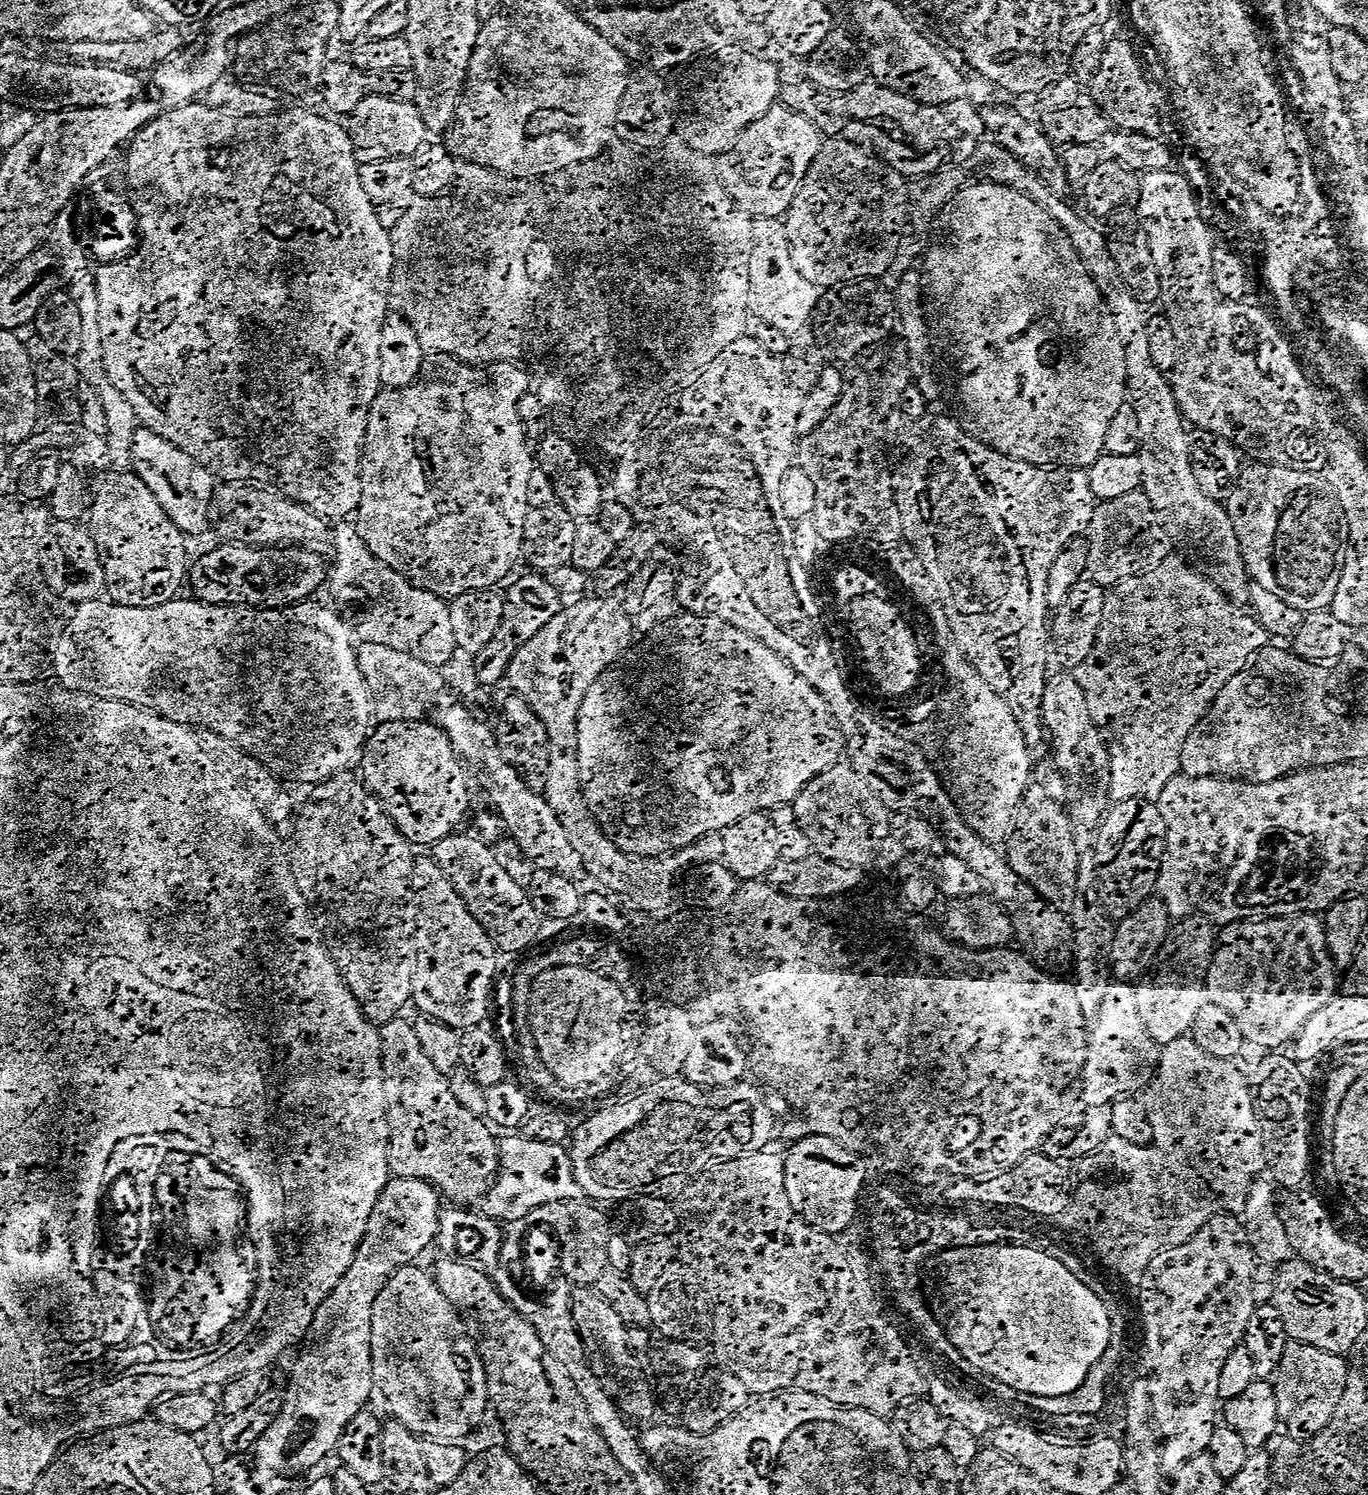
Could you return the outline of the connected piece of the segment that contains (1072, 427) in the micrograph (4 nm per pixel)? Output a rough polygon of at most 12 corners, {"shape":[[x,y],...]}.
{"shape":[[999,180],[918,279],[943,411],[1090,470],[1122,350],[1061,221]]}

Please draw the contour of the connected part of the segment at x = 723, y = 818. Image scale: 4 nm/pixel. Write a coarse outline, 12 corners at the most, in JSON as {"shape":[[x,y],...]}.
{"shape":[[677,614],[596,679],[582,802],[659,856],[846,752],[803,671]]}

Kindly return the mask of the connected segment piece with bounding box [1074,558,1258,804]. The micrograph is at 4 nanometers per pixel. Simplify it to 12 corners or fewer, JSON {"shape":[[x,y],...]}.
{"shape":[[1174,558],[1102,591],[1074,675],[1112,791],[1156,804],[1257,651]]}

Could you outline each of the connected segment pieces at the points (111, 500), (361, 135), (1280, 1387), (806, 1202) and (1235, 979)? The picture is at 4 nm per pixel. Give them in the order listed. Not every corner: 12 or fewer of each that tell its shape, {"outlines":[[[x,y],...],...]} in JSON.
{"outlines":[[[131,467],[91,485],[86,531],[117,608],[165,607],[181,533]],[[362,102],[346,118],[357,165],[412,160],[415,107]],[[1289,1342],[1274,1377],[1283,1431],[1310,1440],[1346,1394],[1349,1361]],[[834,1138],[784,1156],[786,1194],[839,1237],[856,1220],[869,1165]],[[1316,914],[1219,933],[1207,1003],[1291,1045],[1337,999]]]}

